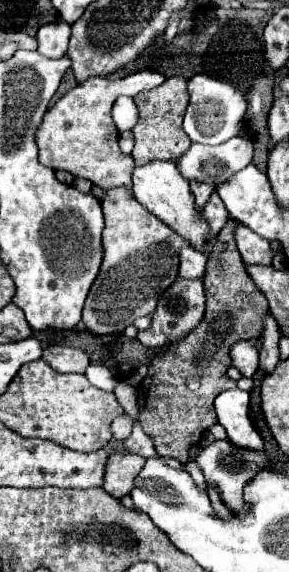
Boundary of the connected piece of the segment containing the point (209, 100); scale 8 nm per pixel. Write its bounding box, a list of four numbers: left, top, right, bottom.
[183,75,248,145]

